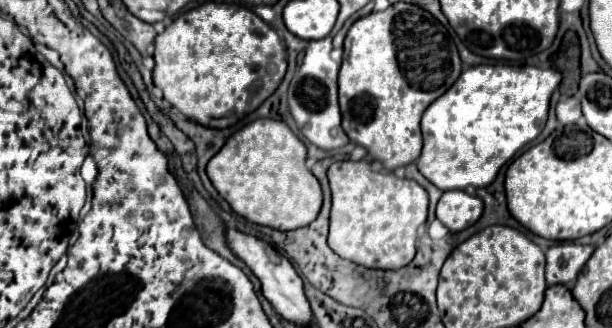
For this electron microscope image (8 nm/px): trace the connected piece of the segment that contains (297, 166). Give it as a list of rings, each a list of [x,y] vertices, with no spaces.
[[[258,118],[246,124],[242,130],[232,134],[226,144],[220,148],[216,156],[210,158],[206,166],[206,174],[218,194],[230,204],[230,208],[242,218],[270,226],[276,230],[292,230],[310,224],[322,206],[322,190],[316,176],[306,168],[306,146],[294,136],[294,132],[280,120]]]

